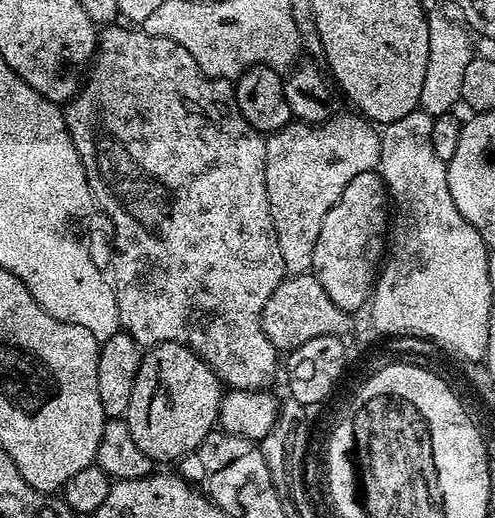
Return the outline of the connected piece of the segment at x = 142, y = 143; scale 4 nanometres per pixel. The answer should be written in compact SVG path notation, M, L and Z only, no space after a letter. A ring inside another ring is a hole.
M106 25L101 28L94 58L85 72L84 82L79 86L77 95L65 104L64 114L66 116L66 124L68 125L68 133L76 145L80 161L84 165L84 173L88 177L88 185L94 195L94 202L102 208L102 212L110 218L110 224L114 227L112 247L114 243L115 255L114 260L112 259L112 266L116 273L116 281L112 286L114 296L116 297L116 305L120 309L121 330L129 334L142 349L155 347L158 343L179 343L180 345L184 345L190 351L196 352L216 372L218 378L222 380L227 388L235 391L259 390L259 388L266 385L266 382L273 377L274 370L277 367L279 370L280 367L280 352L274 348L272 341L268 341L268 337L262 328L262 310L264 309L264 305L268 305L268 297L272 297L274 290L278 288L282 280L287 278L288 275L284 261L280 257L280 241L274 228L272 213L270 212L270 202L268 201L268 189L266 188L266 178L264 177L264 169L266 168L266 141L263 132L257 131L252 125L248 125L244 113L240 113L238 102L234 96L234 83L231 80L212 79L209 75L205 75L196 65L196 61L192 61L191 55L188 54L188 49L183 49L181 45L176 45L176 41L168 41L168 37L152 37L148 33L144 33L141 29L131 29L126 25L121 25L122 27L118 26Z

